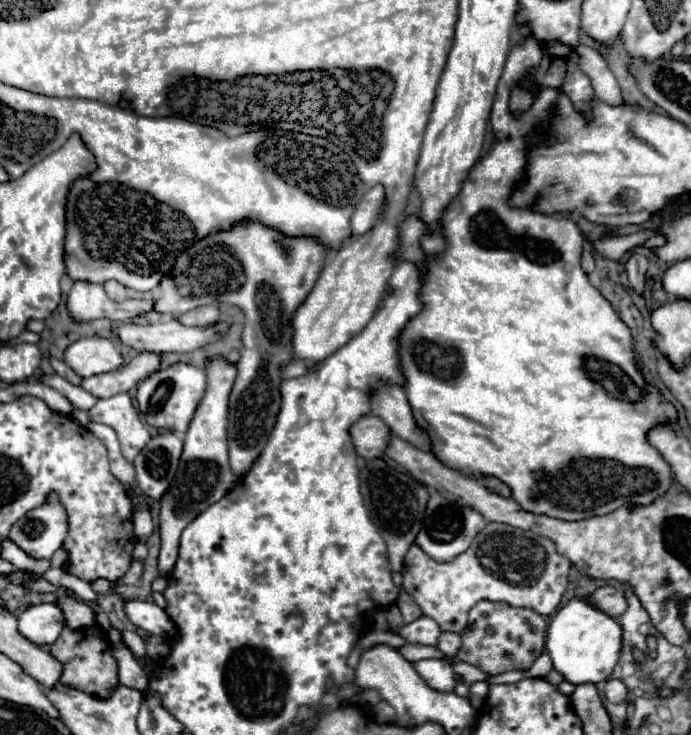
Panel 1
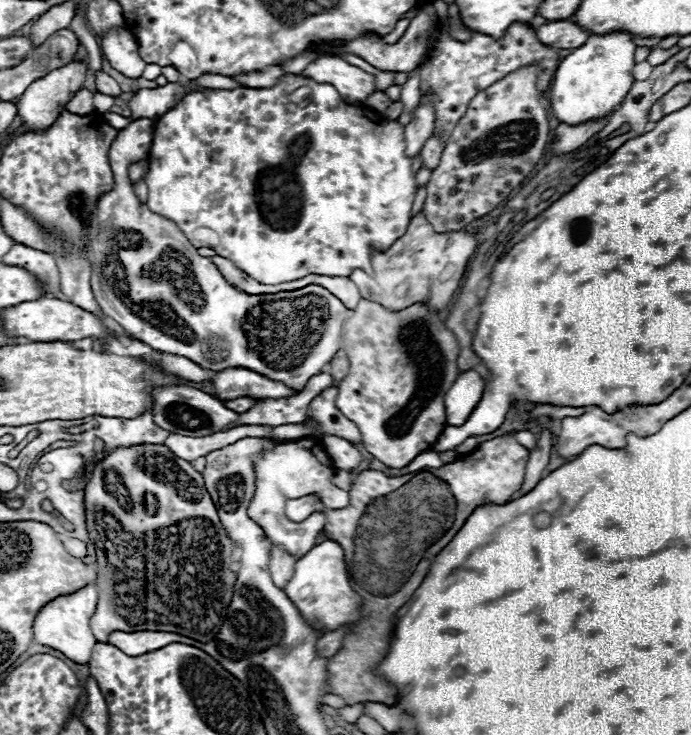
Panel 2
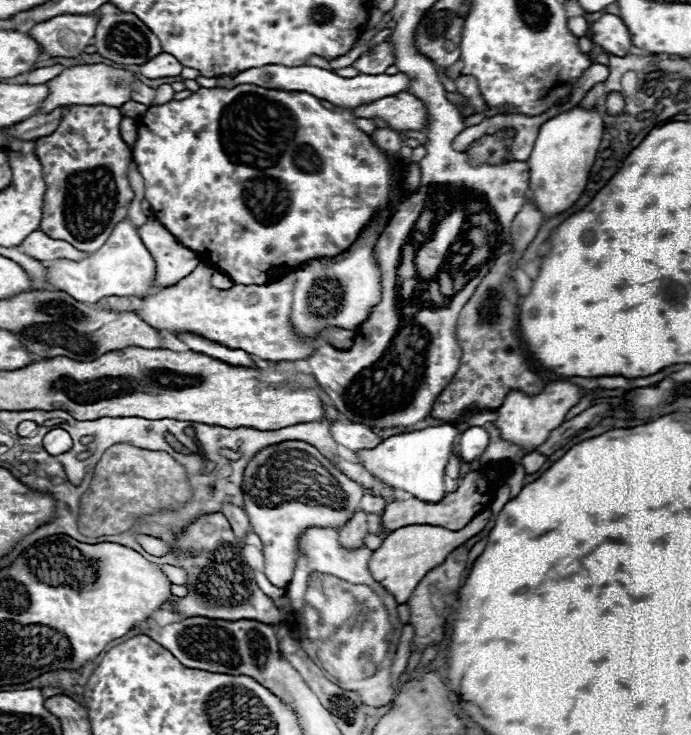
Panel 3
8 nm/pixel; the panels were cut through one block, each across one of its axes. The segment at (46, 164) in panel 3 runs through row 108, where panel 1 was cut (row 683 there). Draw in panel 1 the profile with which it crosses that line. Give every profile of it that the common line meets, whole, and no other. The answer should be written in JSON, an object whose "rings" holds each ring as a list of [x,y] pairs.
{"rings":[[[64,624],[62,634],[50,646],[50,656],[62,664],[60,682],[66,686],[82,690],[100,700],[110,698],[118,686],[118,662],[112,654],[108,632],[96,624],[90,628],[80,628],[80,630],[72,630]]]}

